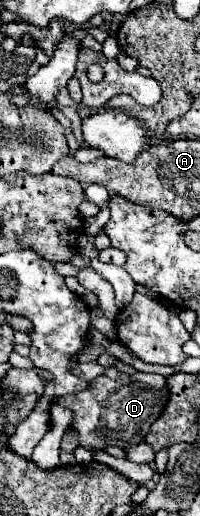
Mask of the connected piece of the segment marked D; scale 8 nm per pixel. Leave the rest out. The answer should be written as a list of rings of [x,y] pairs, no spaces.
[[[136,372],[132,376],[122,374],[118,380],[98,376],[96,380],[90,382],[86,390],[62,396],[54,402],[74,412],[72,426],[80,434],[80,446],[86,446],[90,450],[104,446],[128,448],[142,442],[150,426],[164,412],[164,406],[168,402],[168,388],[166,378],[158,374],[142,374],[142,372]]]

